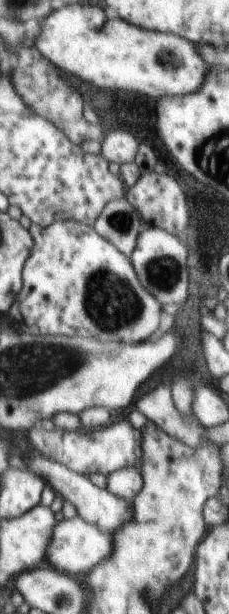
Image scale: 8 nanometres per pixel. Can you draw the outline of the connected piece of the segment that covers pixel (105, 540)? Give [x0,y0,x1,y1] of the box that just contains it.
[42,516,113,574]

